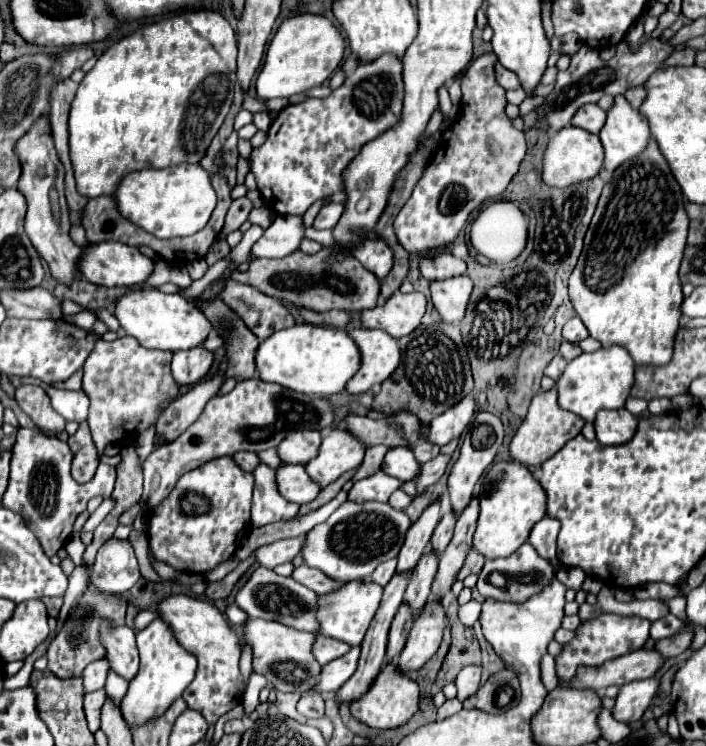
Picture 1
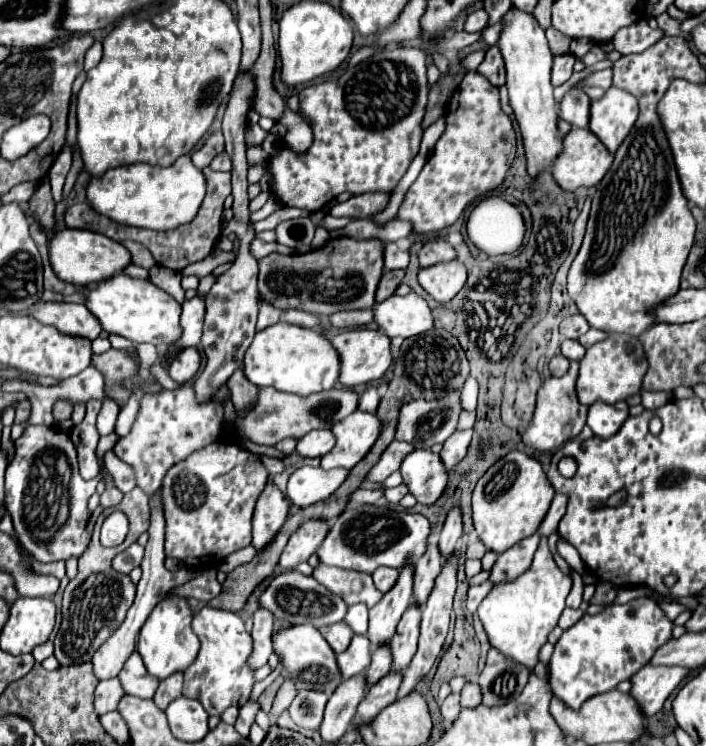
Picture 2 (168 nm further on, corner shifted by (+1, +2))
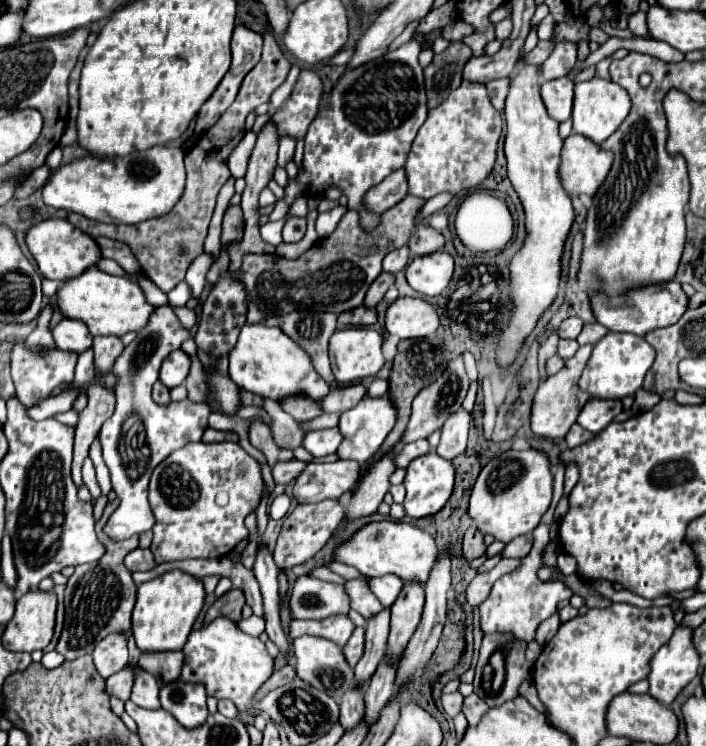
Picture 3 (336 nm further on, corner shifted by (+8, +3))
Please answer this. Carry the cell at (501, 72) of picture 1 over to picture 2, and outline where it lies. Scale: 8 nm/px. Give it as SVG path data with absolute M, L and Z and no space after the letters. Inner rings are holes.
M494 45L486 51L484 61L478 67L478 73L482 73L492 85L496 87L504 87L506 85L506 69L504 69L504 61L500 55L500 49Z

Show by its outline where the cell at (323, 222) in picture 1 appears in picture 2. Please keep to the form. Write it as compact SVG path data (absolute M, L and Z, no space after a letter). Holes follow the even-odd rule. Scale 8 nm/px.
M364 193L354 195L344 203L336 203L330 207L332 217L356 217L356 219L368 219L372 213L378 213L386 207L390 199L390 193Z

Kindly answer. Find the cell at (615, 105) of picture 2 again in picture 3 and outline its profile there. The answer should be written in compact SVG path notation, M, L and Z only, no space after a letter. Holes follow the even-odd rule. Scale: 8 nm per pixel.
M593 76L587 82L577 82L575 84L575 100L573 100L573 132L587 136L595 144L601 144L605 138L609 138L621 122L627 118L631 108L629 94L625 88L611 80L603 80L599 76Z

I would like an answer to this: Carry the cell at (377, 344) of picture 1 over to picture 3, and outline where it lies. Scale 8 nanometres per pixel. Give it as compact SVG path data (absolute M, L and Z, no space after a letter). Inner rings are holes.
M341 328L329 342L331 368L341 384L375 376L383 364L383 336L373 328Z

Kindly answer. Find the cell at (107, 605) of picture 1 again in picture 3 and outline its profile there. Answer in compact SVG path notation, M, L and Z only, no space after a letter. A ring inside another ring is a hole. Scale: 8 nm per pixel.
M117 500L109 502L105 506L105 512L103 512L103 518L95 524L97 528L97 536L99 540L105 544L107 552L105 556L95 562L95 564L83 564L83 566L77 566L75 568L75 574L69 578L67 582L67 588L65 588L65 626L63 626L63 634L59 638L59 644L57 644L57 652L65 656L65 660L73 660L73 658L79 658L83 654L91 654L95 644L99 640L103 640L105 636L113 634L113 632L131 632L131 612L133 612L133 606L135 606L135 594L137 594L137 586L131 578L131 570L123 564L125 556L129 552L133 552L137 546L139 546L139 536L131 536L127 540L121 540L121 542L113 542L105 532L103 532L103 526L107 524L109 516L113 514L115 510L115 504L119 504Z

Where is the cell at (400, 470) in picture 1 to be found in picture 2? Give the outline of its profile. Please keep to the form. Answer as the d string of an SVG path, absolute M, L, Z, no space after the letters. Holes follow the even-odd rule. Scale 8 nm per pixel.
M414 449L408 453L400 465L400 473L408 491L424 505L434 503L446 487L446 469L440 455L430 449Z

